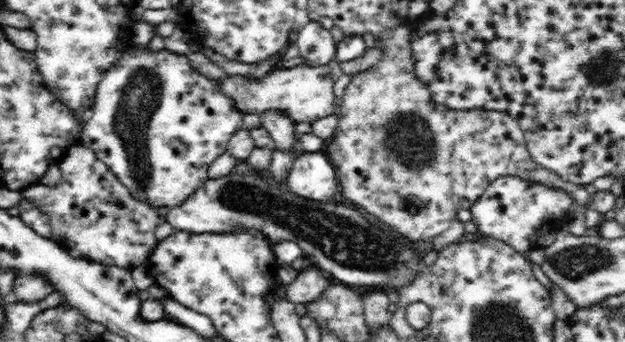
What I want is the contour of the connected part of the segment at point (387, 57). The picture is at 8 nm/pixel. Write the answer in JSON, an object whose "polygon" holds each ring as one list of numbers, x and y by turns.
{"polygon":[[408,21,381,32,376,38,376,45,383,52,381,59,372,69,352,76,340,98,337,133,326,141,324,149,330,162,334,163,342,194,350,204,356,204,355,208,365,210,399,236,420,243,446,232,452,221,458,218,458,210,470,210,488,184,502,175,517,175,530,182,548,183,558,190,565,190,573,195,578,209,592,202,593,195,584,186,566,182,556,171,533,162,524,131,508,114,498,114,496,110,454,110,434,105,430,89,414,73,416,59,412,56,410,37]]}

